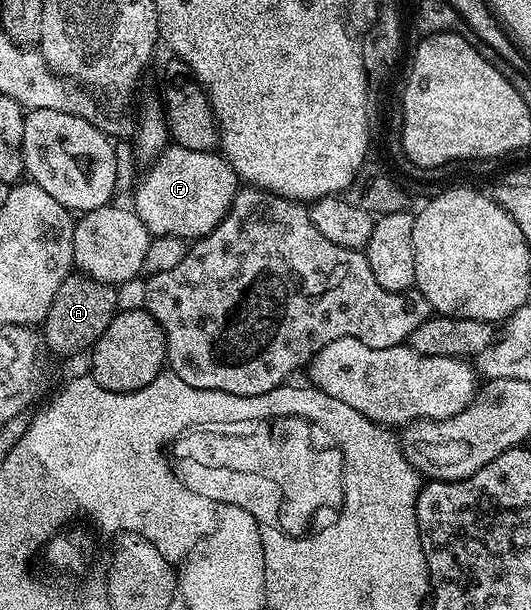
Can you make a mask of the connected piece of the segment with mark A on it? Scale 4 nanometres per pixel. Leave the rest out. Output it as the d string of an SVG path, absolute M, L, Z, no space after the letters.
M71 275L67 277L66 282L60 287L60 291L56 291L56 299L52 299L52 307L48 307L48 315L40 325L40 336L47 350L55 358L58 358L74 357L77 353L83 352L82 354L85 354L93 349L96 342L100 339L100 335L104 335L108 323L112 323L112 319L120 312L118 293L119 290L115 286L108 283L100 283L96 279L85 275Z

